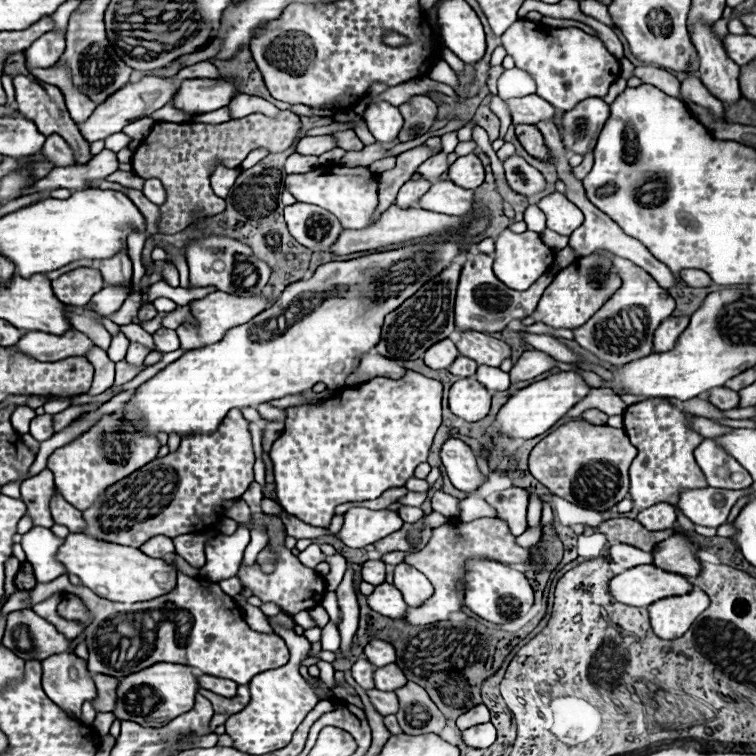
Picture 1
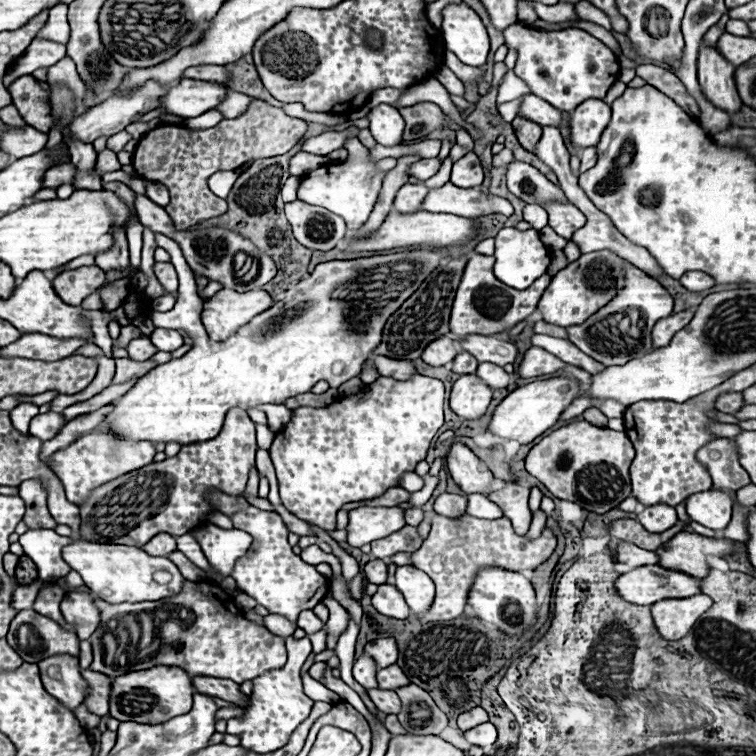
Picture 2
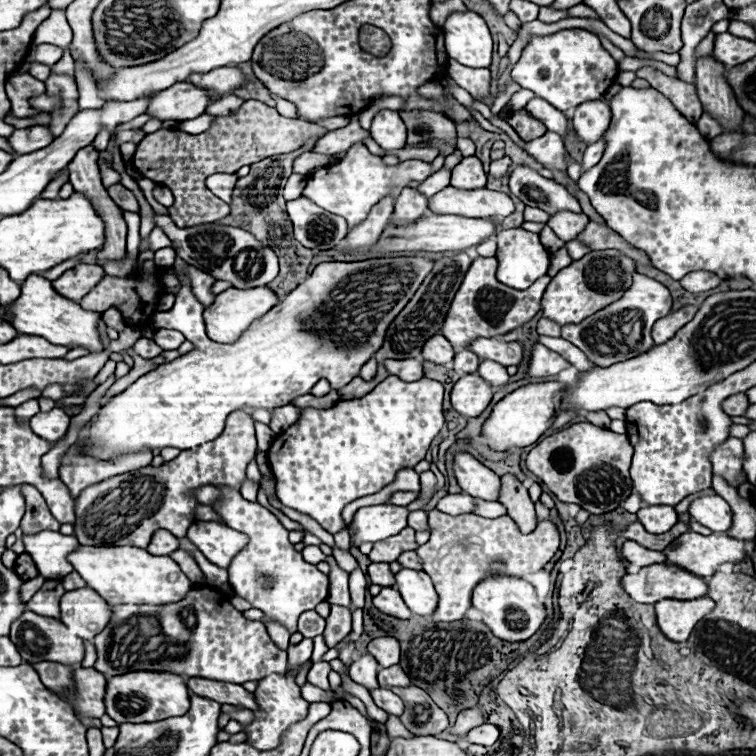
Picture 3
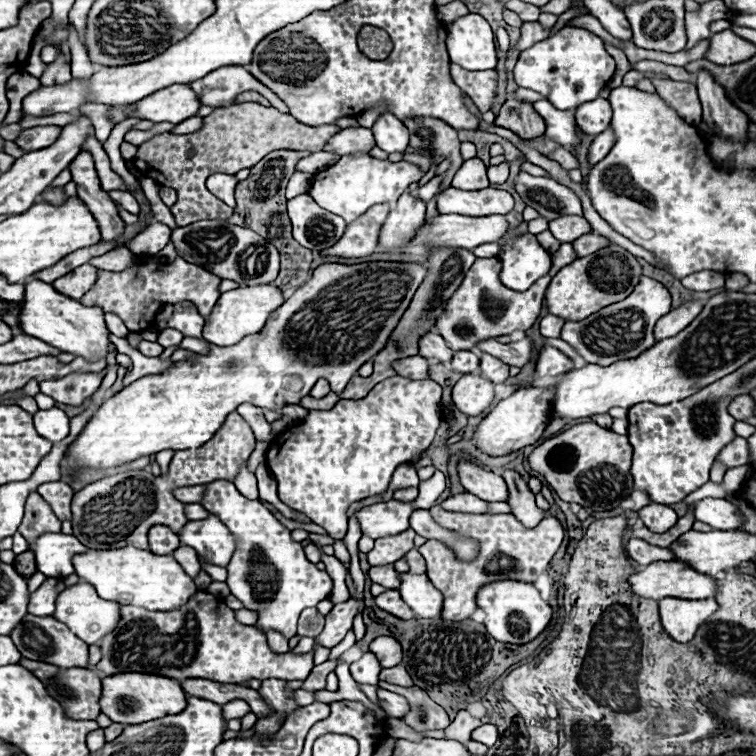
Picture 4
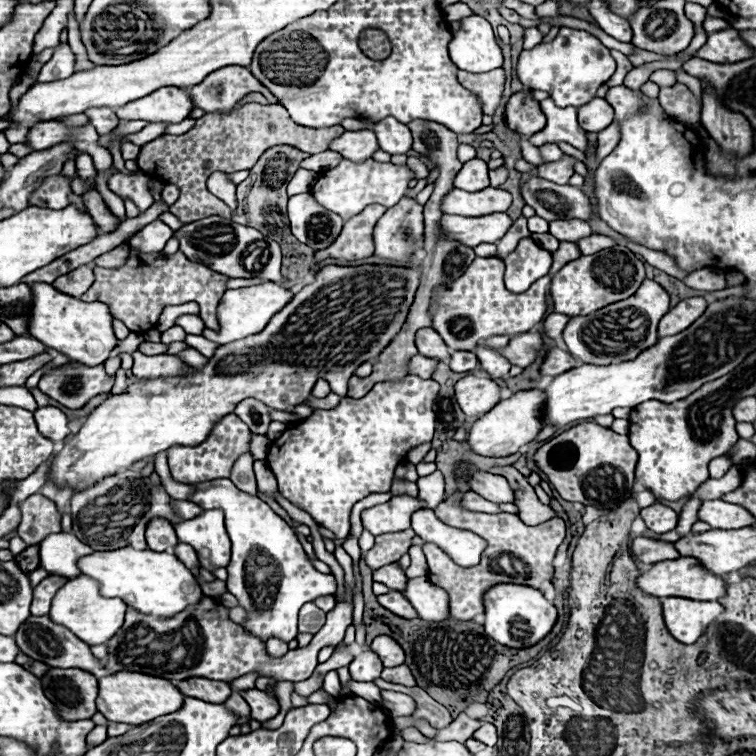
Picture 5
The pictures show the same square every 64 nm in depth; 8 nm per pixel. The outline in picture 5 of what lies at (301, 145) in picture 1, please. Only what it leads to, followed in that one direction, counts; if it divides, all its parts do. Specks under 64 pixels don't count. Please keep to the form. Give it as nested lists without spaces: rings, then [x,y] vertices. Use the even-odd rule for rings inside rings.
[[[346,130],[342,136],[336,138],[336,142],[330,144],[330,150],[342,154],[352,162],[368,160],[378,150],[376,134],[372,130]]]

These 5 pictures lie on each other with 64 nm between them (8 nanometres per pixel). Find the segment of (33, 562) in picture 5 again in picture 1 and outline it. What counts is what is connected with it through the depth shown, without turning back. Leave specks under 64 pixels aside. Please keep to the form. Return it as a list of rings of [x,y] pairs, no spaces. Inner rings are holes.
[[[22,562],[14,584],[16,584],[18,590],[32,590],[36,586],[36,580],[34,580],[34,574],[32,574],[32,566],[28,566],[28,562]]]

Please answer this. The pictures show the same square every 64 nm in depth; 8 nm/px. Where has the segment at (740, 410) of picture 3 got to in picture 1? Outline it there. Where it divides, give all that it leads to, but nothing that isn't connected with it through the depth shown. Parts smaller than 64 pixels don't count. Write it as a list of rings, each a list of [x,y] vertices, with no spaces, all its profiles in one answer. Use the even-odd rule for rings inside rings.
[[[720,386],[716,390],[708,390],[708,400],[720,410],[730,410],[738,406],[738,392],[726,390],[724,386]]]

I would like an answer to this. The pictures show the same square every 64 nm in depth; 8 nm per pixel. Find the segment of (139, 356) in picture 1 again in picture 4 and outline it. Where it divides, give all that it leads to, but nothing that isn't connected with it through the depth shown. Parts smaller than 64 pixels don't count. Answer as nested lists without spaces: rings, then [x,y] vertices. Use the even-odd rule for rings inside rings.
[[[142,340],[138,344],[138,350],[144,354],[144,356],[160,356],[164,352],[164,348],[158,344],[158,342],[148,342],[148,340]]]

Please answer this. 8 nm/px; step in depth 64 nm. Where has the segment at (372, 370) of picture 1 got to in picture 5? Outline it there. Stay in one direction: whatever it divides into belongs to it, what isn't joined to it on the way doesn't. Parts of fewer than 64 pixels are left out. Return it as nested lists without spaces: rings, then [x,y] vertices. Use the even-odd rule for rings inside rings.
[[[420,354],[412,356],[410,362],[408,362],[408,374],[414,374],[414,376],[420,376],[420,378],[430,378],[434,368],[436,368],[436,360],[432,358],[424,358]]]

